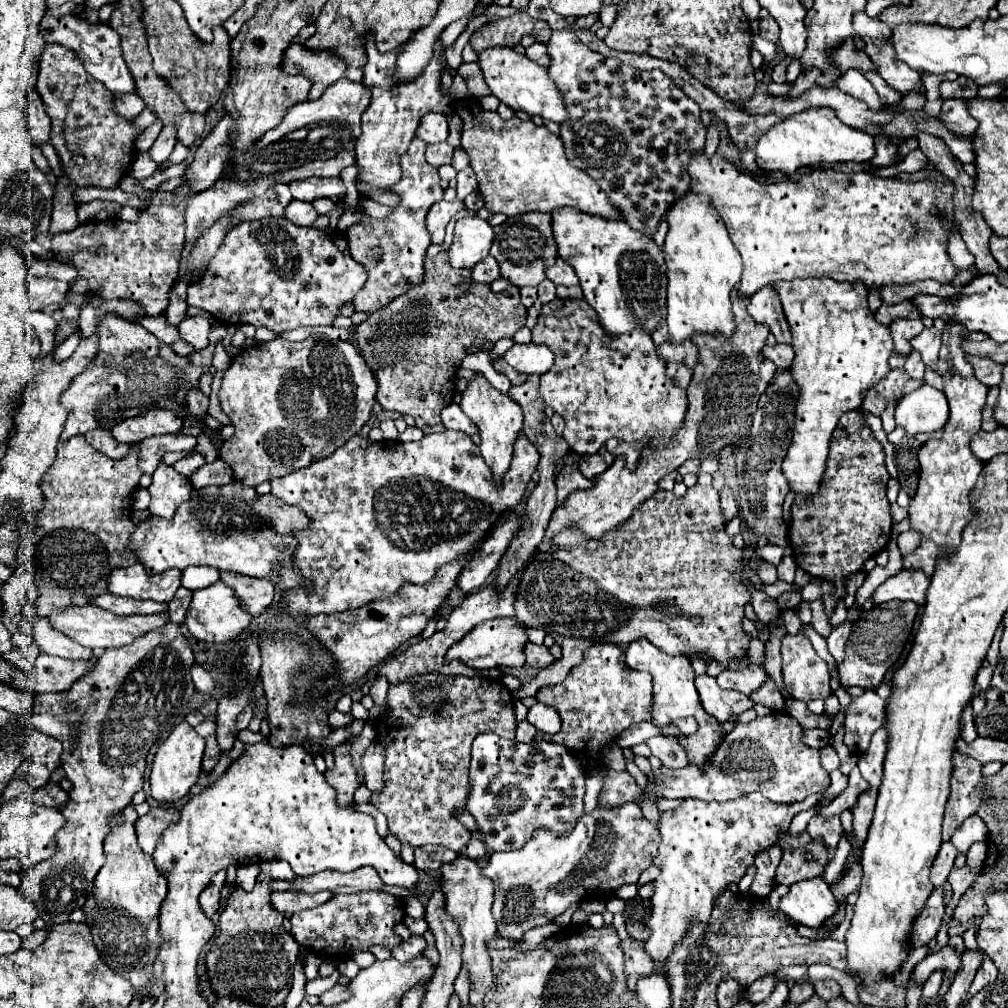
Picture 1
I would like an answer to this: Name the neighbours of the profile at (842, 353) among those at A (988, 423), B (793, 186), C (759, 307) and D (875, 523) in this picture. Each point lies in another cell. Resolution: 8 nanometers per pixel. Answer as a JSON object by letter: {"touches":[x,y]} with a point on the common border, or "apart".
{"A":"apart","B":{"touches":[824,276]},"C":{"touches":[783,312]},"D":{"touches":[827,456]}}

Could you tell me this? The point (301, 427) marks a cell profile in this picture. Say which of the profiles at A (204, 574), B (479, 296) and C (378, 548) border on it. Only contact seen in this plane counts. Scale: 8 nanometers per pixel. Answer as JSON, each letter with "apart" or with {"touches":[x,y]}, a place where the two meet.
{"A":"apart","B":{"touches":[369,367]},"C":{"touches":[315,461]}}

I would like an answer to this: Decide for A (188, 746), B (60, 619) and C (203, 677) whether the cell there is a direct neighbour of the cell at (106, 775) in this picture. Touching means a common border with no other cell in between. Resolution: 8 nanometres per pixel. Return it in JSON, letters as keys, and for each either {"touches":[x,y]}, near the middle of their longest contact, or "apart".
{"A":{"touches":[171,732]},"B":{"touches":[138,637]},"C":{"touches":[191,676]}}

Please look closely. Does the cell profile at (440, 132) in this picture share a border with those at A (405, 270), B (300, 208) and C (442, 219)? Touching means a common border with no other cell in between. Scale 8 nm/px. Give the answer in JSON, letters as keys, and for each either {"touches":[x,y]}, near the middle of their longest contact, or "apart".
{"A":{"touches":[421,140]},"B":"apart","C":"apart"}

